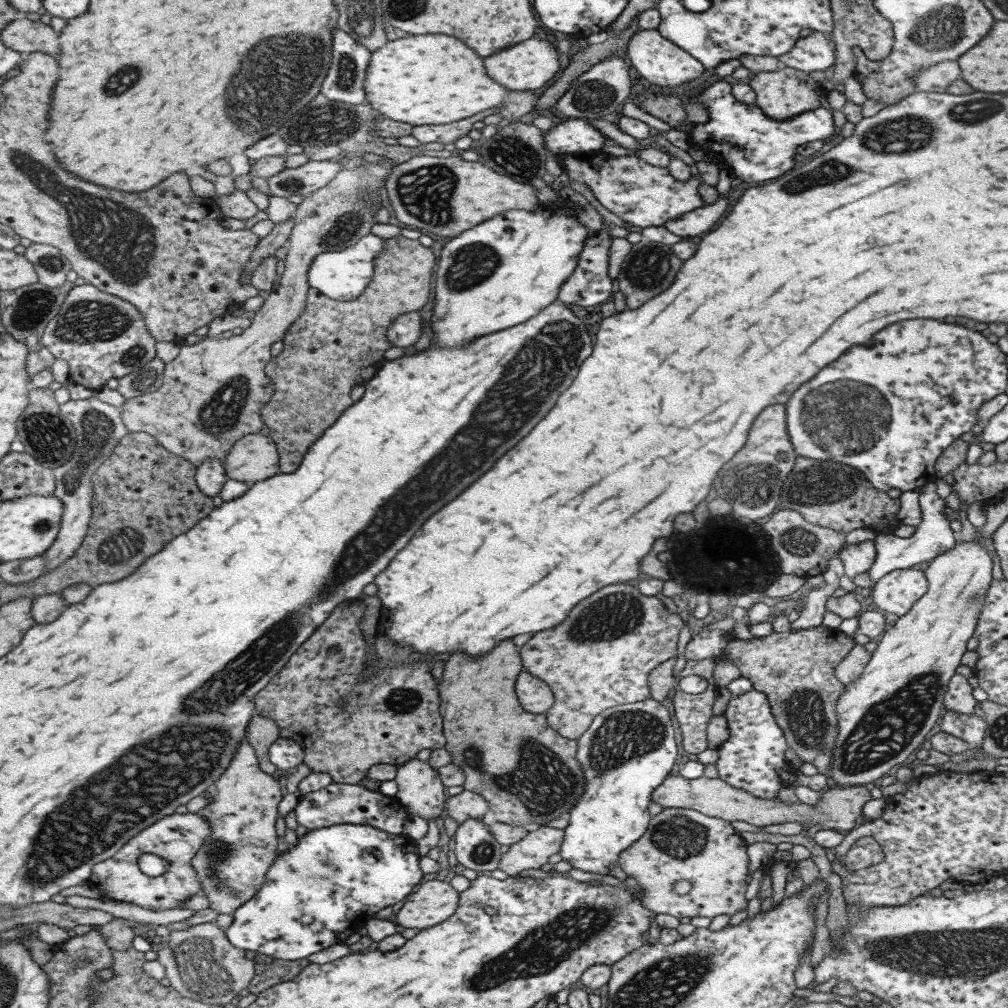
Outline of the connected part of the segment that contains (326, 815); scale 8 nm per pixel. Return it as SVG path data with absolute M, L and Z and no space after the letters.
M330 783L316 792L301 795L292 812L298 824L304 826L307 831L321 830L324 826L354 824L369 825L385 834L393 835L402 832L403 822L410 816L395 797L383 796L379 791L371 792L359 784L336 783Z

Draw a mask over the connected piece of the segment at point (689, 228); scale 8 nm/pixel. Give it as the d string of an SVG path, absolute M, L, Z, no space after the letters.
M719 197L709 205L703 205L695 210L671 218L671 220L666 220L662 226L675 236L682 238L697 236L701 232L705 232L707 228L711 228L711 224L723 214L725 206L727 206L727 197Z

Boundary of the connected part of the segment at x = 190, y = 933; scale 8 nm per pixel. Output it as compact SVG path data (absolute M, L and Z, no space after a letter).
M213 922L193 925L186 930L168 931L164 943L155 950L156 961L163 966L164 977L169 980L169 987L188 999L224 1006L231 1002L231 998L237 996L239 990L246 988L254 975L254 962L245 957L243 949L233 946L226 939L224 929L217 927Z

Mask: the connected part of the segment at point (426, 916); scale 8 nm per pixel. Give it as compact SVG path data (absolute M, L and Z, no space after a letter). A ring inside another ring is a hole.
M426 877L405 897L395 914L395 924L423 930L436 926L457 910L458 892L448 883Z

